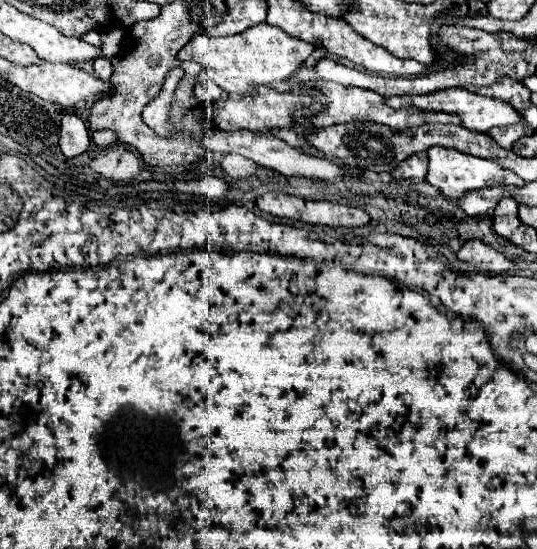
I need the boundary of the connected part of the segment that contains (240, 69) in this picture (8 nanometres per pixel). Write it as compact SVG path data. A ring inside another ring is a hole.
M267 22L257 24L241 34L213 38L213 36L195 36L185 44L179 52L179 60L195 60L203 66L199 74L199 82L213 82L229 96L235 94L253 94L253 84L269 84L273 80L289 78L313 52L309 42L299 38L291 38L277 26L269 26Z

